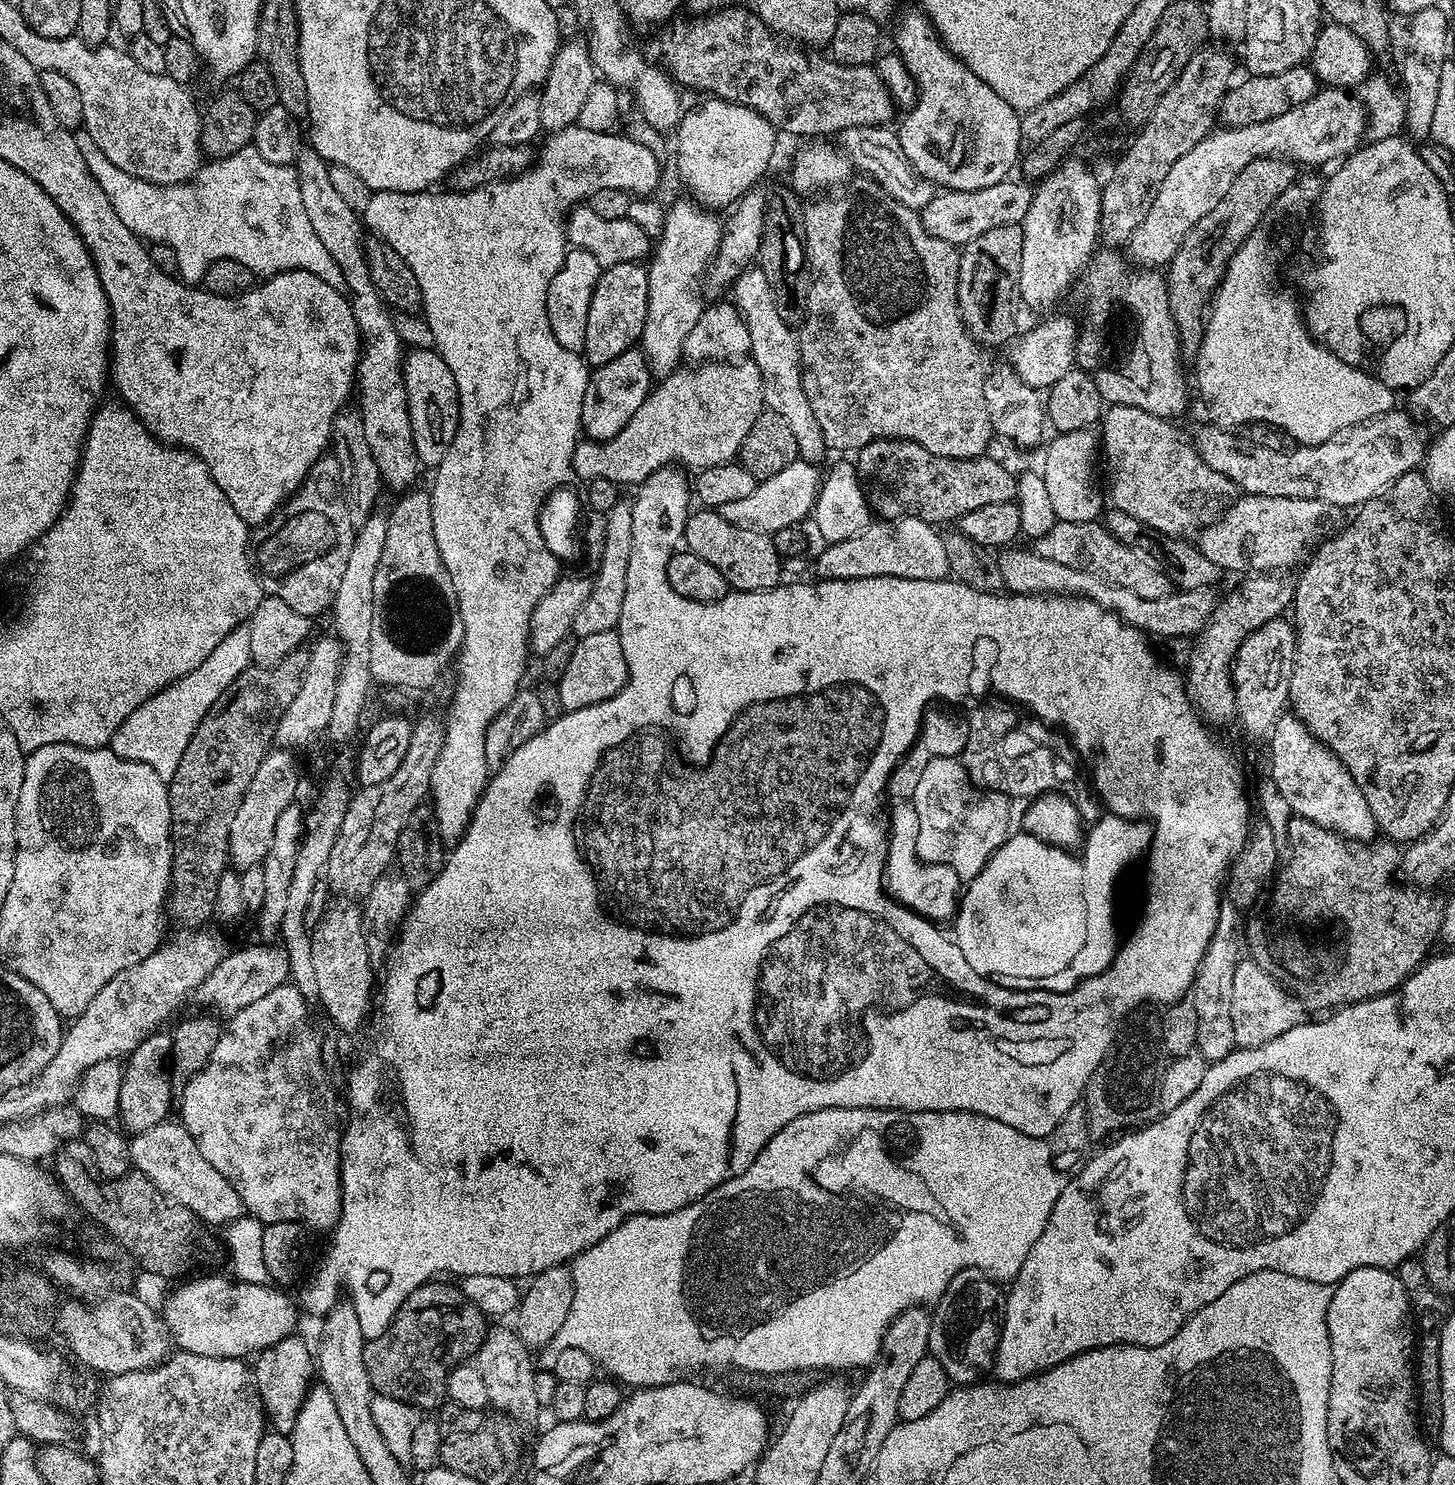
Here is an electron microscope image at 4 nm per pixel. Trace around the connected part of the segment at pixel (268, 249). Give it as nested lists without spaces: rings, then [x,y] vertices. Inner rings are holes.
[[[77,131],[75,137],[90,174],[98,186],[106,190],[110,206],[114,206],[114,214],[122,218],[122,226],[129,228],[141,241],[170,245],[180,259],[179,271],[184,272],[183,279],[187,283],[199,285],[212,261],[233,259],[255,274],[306,270],[310,274],[318,274],[322,282],[335,288],[344,284],[344,275],[338,262],[334,262],[330,250],[322,246],[318,234],[314,234],[314,226],[310,226],[310,218],[306,218],[306,206],[302,206],[302,190],[298,190],[295,167],[266,162],[255,146],[249,146],[238,150],[238,154],[233,156],[205,163],[199,175],[185,183],[151,184],[141,176],[131,176],[124,170],[118,170],[118,166],[114,166],[106,154],[102,154],[102,150],[89,141],[87,132]]]

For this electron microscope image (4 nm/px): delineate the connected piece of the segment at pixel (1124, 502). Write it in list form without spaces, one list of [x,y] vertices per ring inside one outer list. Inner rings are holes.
[[[1113,404],[1103,413],[1102,425],[1104,424],[1104,436],[1102,432],[1102,456],[1108,459],[1108,464],[1112,469],[1108,472],[1108,480],[1112,483],[1112,500],[1110,496],[1110,504],[1113,509],[1124,511],[1130,518],[1134,518],[1143,527],[1162,536],[1183,537],[1184,532],[1188,532],[1191,528],[1195,530],[1203,530],[1209,524],[1213,524],[1215,520],[1220,519],[1221,515],[1228,511],[1234,503],[1234,497],[1237,495],[1238,489],[1235,484],[1230,482],[1230,478],[1226,478],[1222,474],[1218,474],[1218,470],[1210,470],[1210,466],[1204,464],[1203,458],[1197,454],[1195,447],[1191,443],[1188,444],[1184,440],[1180,440],[1180,436],[1171,428],[1169,421],[1162,416],[1155,416],[1146,410],[1138,410],[1138,406],[1122,406],[1121,404]]]

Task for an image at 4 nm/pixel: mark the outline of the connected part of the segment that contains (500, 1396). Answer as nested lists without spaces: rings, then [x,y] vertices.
[[[493,1327],[474,1357],[482,1382],[486,1382],[489,1405],[520,1426],[530,1423],[540,1412],[540,1396],[536,1393],[536,1372],[532,1369],[531,1355],[533,1353],[528,1345],[521,1342],[518,1333],[511,1327]]]

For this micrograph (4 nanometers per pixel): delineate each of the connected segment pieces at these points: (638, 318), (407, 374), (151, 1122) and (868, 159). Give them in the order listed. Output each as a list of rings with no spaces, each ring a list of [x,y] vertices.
[[[620,262],[618,266],[603,269],[590,300],[590,314],[586,314],[586,346],[582,353],[585,361],[592,368],[597,368],[606,362],[614,362],[614,358],[618,358],[618,354],[637,347],[642,330],[646,326],[647,309],[648,270],[643,263]]]
[[[413,348],[404,357],[404,389],[417,461],[425,469],[434,470],[440,465],[442,458],[446,458],[450,442],[454,442],[456,424],[460,421],[454,374],[450,374],[450,366],[446,366],[439,352],[432,348]]]
[[[157,1030],[128,1053],[123,1061],[118,1090],[118,1120],[124,1123],[122,1128],[125,1133],[142,1132],[169,1119],[168,1110],[174,1106],[174,1089],[170,1077],[171,1055],[171,1035],[167,1031]]]
[[[881,126],[856,130],[848,138],[846,152],[851,157],[853,169],[857,173],[866,174],[867,179],[873,180],[883,192],[890,194],[890,198],[894,198],[907,208],[919,210],[931,202],[934,195],[933,185],[922,179],[912,169],[900,145],[900,137],[891,127]]]

